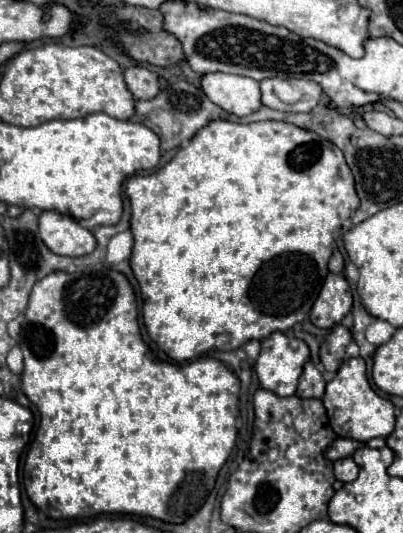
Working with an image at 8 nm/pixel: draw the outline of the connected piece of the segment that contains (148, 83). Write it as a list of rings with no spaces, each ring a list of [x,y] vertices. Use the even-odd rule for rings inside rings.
[[[145,66],[125,68],[123,70],[123,76],[125,76],[125,84],[127,84],[129,92],[135,98],[149,100],[149,98],[155,98],[157,92],[161,90],[159,88],[159,78],[151,70],[147,70]]]

